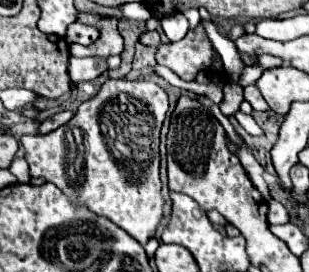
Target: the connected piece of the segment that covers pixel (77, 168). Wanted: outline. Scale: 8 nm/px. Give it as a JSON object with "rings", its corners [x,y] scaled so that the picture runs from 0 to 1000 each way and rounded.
{"rings":[[[346,290],[333,305],[333,320],[320,327],[320,342],[262,379],[256,386],[256,408],[236,423],[236,438],[210,460],[197,460],[191,474],[165,482],[159,496],[81,496],[68,504],[68,533],[81,548],[81,592],[94,599],[94,629],[100,629],[100,651],[139,651],[146,665],[165,665],[178,673],[217,724],[223,739],[236,739],[236,754],[249,761],[282,761],[288,776],[314,783],[314,790],[333,790],[346,805],[359,805],[372,827],[385,827],[398,849],[411,849],[430,879],[443,879],[456,901],[469,901],[482,879],[495,879],[521,805],[528,805],[528,754],[534,754],[534,732],[521,717],[521,658],[515,658],[515,482],[521,482],[521,460],[528,460],[528,438],[534,438],[534,415],[540,415],[540,393],[547,393],[547,371],[540,371],[540,342],[489,305],[489,298],[417,298],[417,290]]]}

